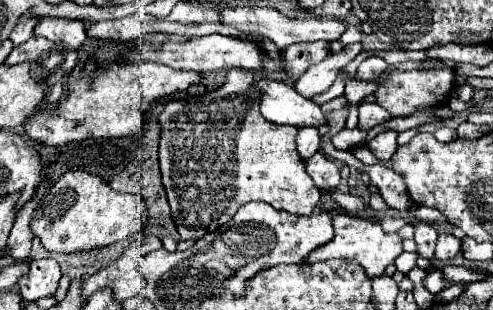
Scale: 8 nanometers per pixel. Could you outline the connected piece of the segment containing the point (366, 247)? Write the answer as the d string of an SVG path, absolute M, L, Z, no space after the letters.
M339 214L333 216L333 238L313 250L305 262L317 262L317 260L329 260L329 258L339 258L339 260L353 260L359 262L361 268L365 270L365 276L369 280L383 276L383 270L393 264L393 260L403 252L401 248L401 238L397 234L385 234L379 226L377 220L367 220L367 218L357 218L349 214Z

